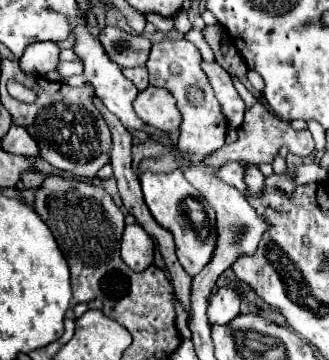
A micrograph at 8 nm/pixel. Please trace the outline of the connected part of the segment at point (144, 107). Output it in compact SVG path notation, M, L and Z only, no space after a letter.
M150 85L146 91L138 93L134 111L146 125L152 125L166 133L172 133L182 125L182 115L176 107L176 99L160 87Z

